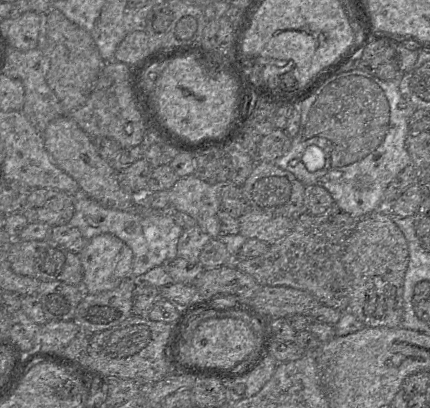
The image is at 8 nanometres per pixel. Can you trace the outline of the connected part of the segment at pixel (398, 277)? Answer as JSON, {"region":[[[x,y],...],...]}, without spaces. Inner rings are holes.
{"region":[[[387,206],[358,218],[343,247],[342,263],[348,277],[348,312],[367,327],[400,327],[404,276],[408,266],[407,241],[393,222]]]}

